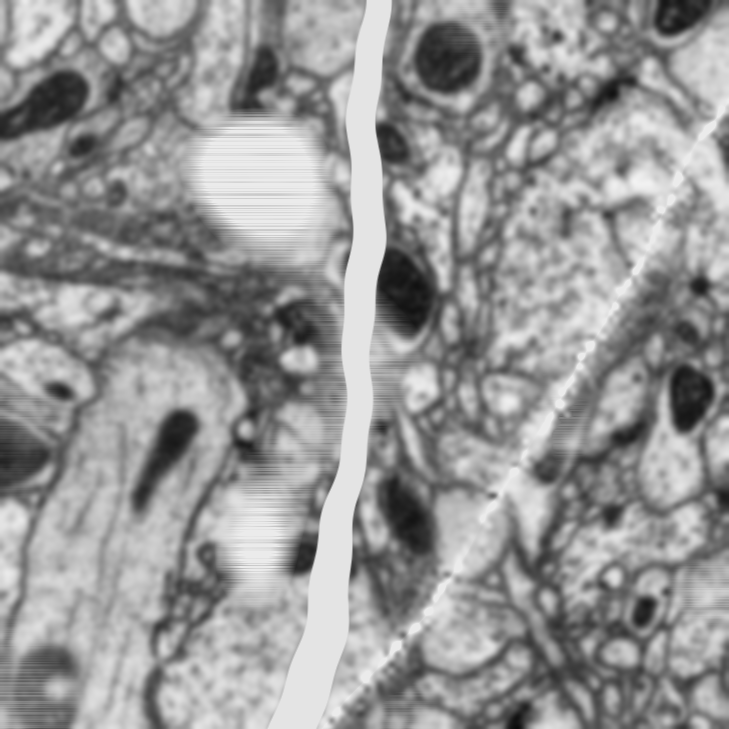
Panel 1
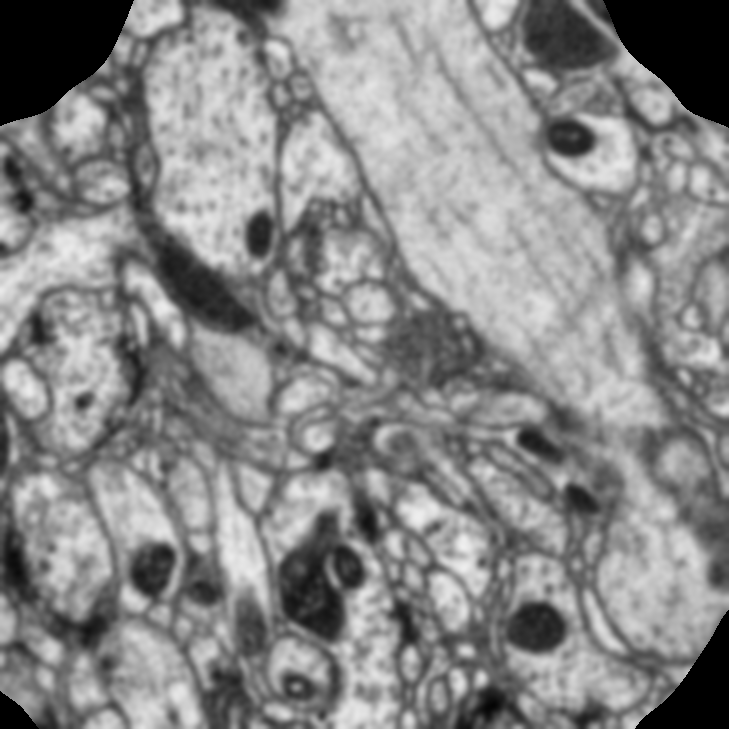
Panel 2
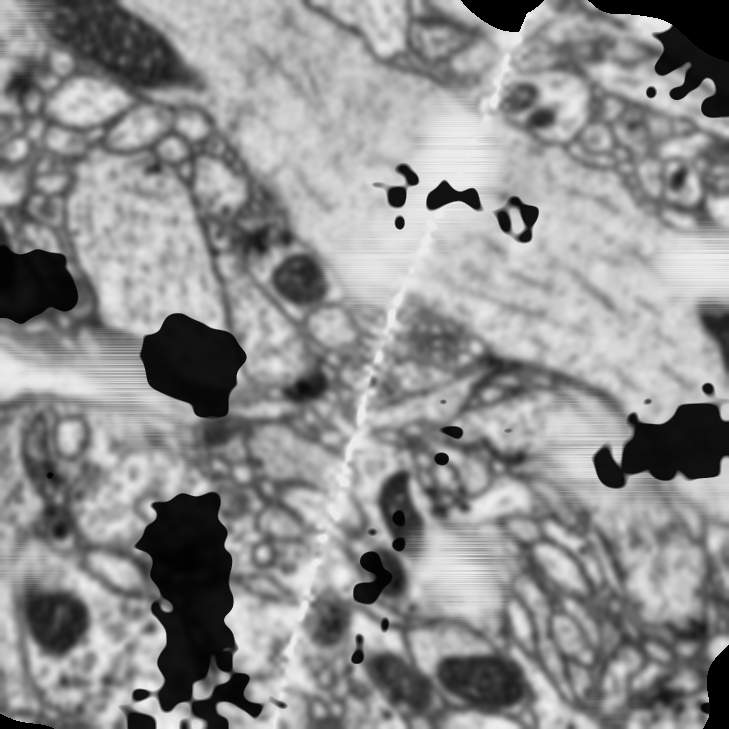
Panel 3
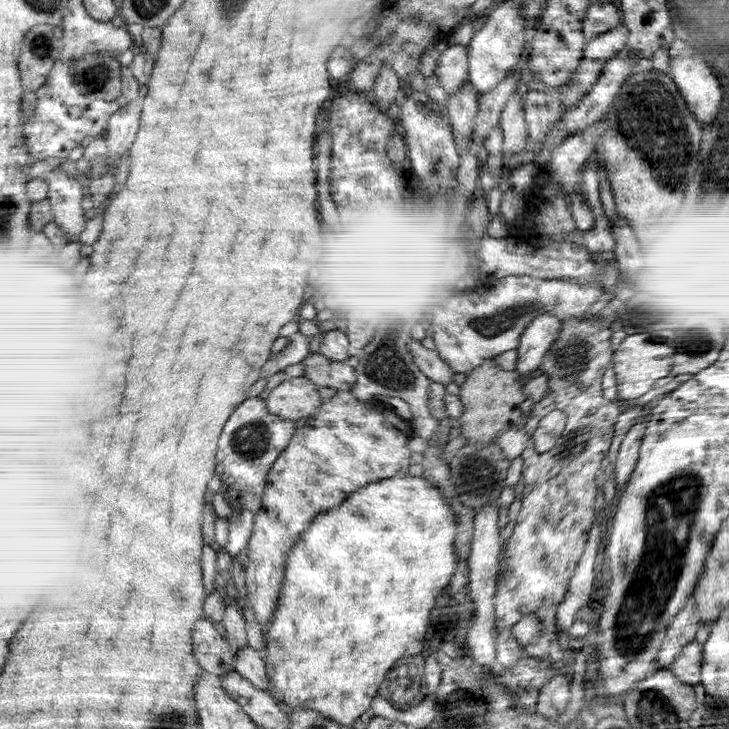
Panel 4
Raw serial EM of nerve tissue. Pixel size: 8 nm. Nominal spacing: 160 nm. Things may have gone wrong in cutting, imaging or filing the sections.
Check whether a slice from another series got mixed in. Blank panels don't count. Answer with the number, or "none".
none

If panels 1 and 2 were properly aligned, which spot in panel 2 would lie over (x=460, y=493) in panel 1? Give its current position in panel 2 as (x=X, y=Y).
(x=236, y=390)

